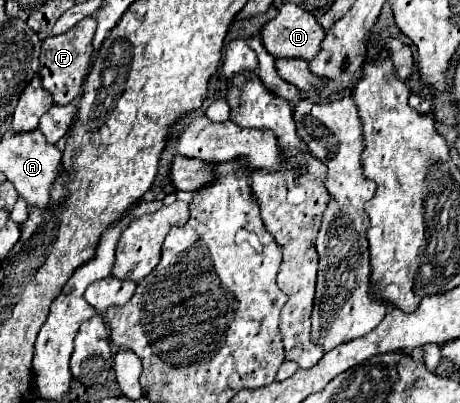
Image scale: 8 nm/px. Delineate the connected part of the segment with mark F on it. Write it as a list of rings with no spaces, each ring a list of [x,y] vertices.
[[[86,16],[74,28],[70,28],[66,34],[42,40],[40,78],[42,78],[44,90],[48,90],[52,94],[56,106],[70,104],[74,98],[80,96],[82,80],[84,80],[84,76],[88,74],[88,68],[90,68],[94,32],[96,32],[96,20],[92,16]]]

